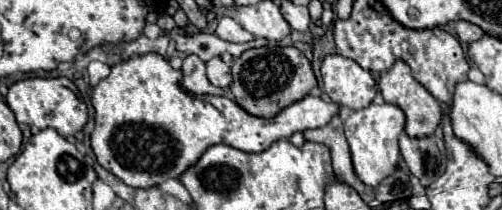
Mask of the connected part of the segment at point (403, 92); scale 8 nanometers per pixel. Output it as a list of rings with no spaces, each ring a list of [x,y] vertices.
[[[395,61],[395,65],[393,65],[387,73],[381,75],[381,79],[379,79],[379,91],[381,91],[381,95],[383,95],[383,99],[385,99],[387,103],[393,103],[393,105],[397,105],[397,107],[403,109],[403,113],[405,113],[405,117],[407,117],[405,131],[407,131],[409,137],[427,137],[427,135],[431,135],[431,133],[437,129],[437,125],[441,123],[441,115],[443,115],[443,113],[441,113],[439,101],[437,101],[419,81],[413,79],[411,69],[409,69],[407,63]]]

